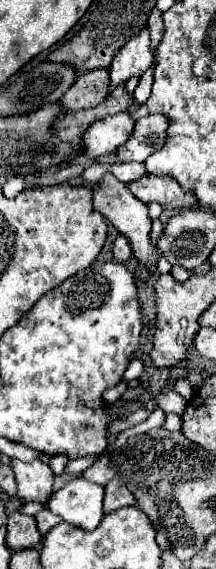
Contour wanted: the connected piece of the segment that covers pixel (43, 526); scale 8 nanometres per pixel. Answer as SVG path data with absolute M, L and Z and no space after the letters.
M41 509L37 515L33 515L35 521L37 521L37 529L41 535L47 535L49 529L53 529L57 523L61 523L61 517L51 513L49 509Z

